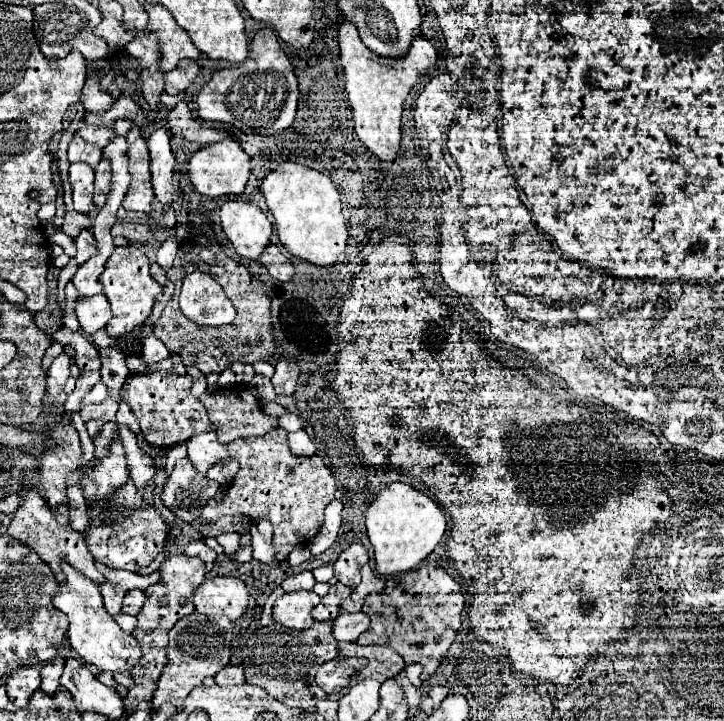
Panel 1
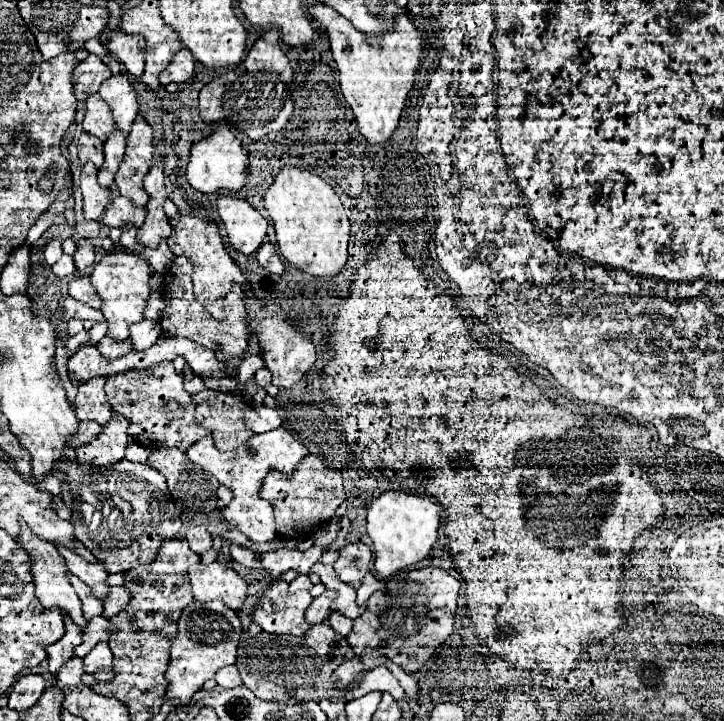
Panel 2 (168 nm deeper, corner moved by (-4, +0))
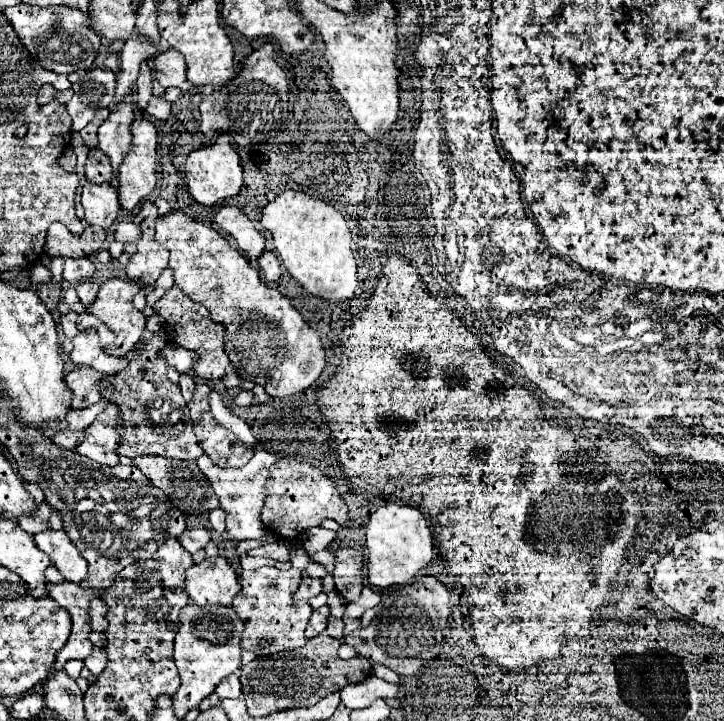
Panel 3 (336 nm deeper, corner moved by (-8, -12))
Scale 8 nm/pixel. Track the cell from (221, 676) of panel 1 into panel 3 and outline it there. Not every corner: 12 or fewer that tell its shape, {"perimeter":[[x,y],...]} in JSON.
{"perimeter":[[238,674],[220,680],[214,692],[220,700],[240,698]]}

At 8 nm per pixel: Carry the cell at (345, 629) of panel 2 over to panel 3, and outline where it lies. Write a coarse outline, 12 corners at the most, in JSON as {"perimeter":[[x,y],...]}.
{"perimeter":[[328,616],[326,634],[342,638],[344,622]]}

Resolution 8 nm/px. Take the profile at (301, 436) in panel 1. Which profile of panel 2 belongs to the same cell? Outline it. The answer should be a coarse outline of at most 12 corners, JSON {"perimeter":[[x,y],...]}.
{"perimeter":[[286,428],[220,452],[212,436],[186,456],[234,492],[226,520],[252,542],[276,538],[260,498],[268,468],[292,472],[308,450]]}

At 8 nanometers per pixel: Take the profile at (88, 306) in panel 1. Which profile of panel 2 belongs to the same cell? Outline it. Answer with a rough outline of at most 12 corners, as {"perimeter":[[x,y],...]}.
{"perimeter":[[88,276],[72,278],[70,296],[100,310],[100,296]]}

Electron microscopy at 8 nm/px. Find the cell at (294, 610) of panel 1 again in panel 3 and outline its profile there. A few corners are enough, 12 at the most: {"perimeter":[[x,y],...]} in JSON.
{"perimeter":[[310,560],[238,574],[240,646],[258,658],[300,648],[312,606],[294,600]]}

